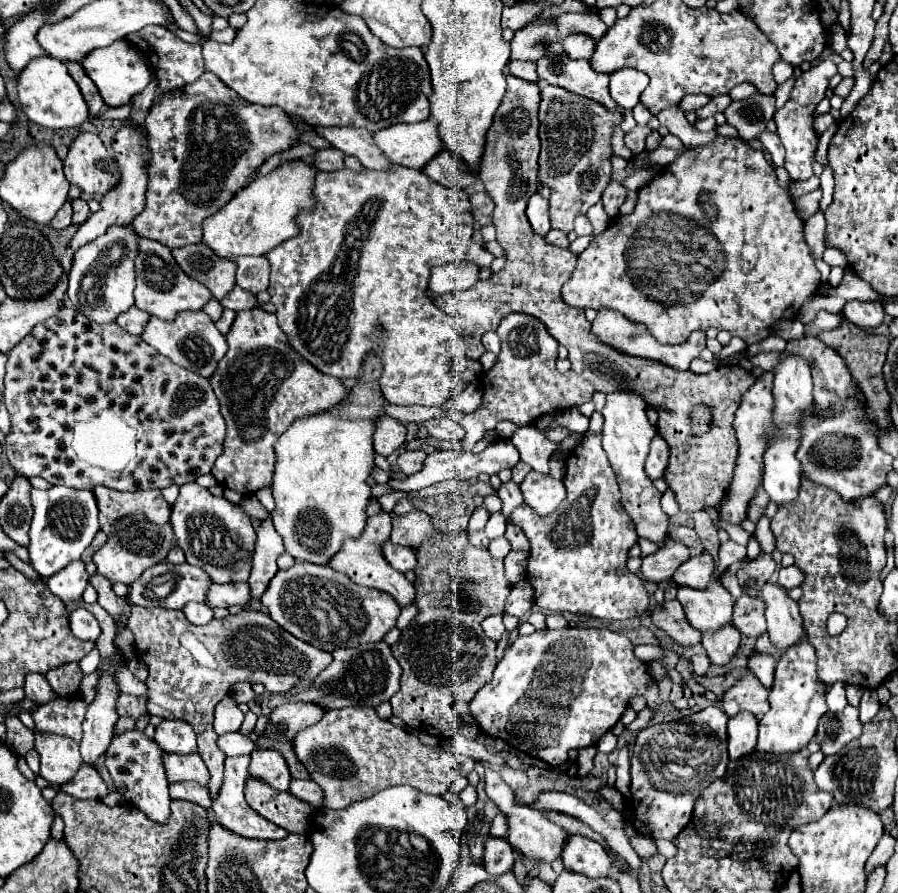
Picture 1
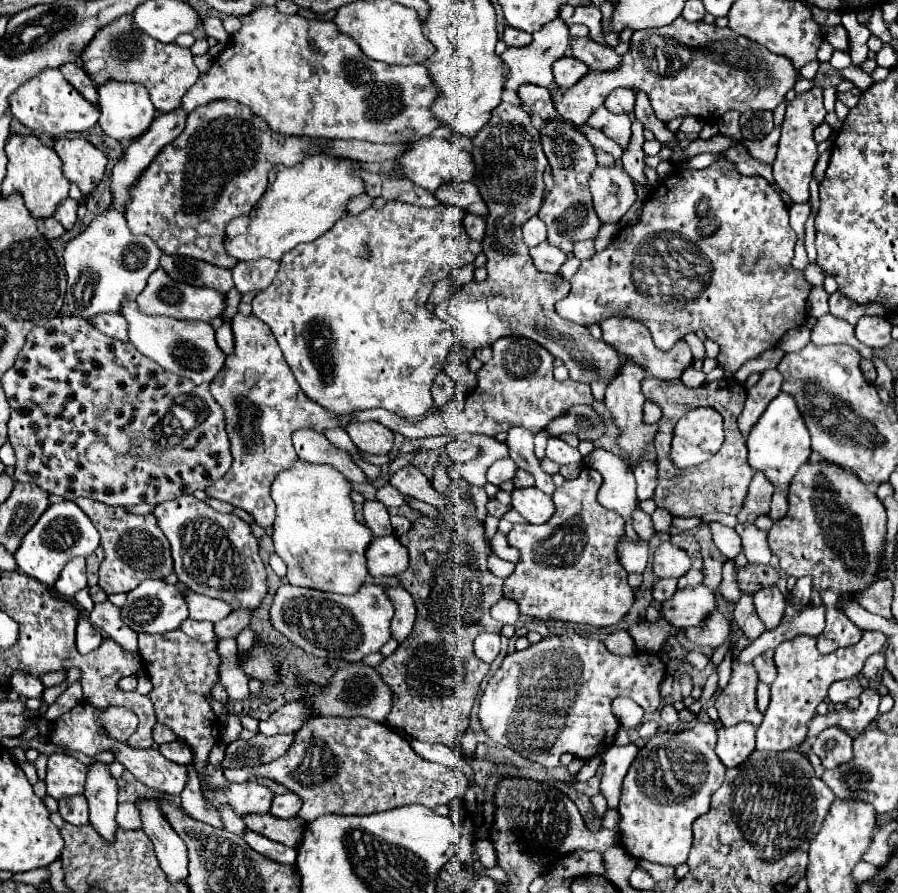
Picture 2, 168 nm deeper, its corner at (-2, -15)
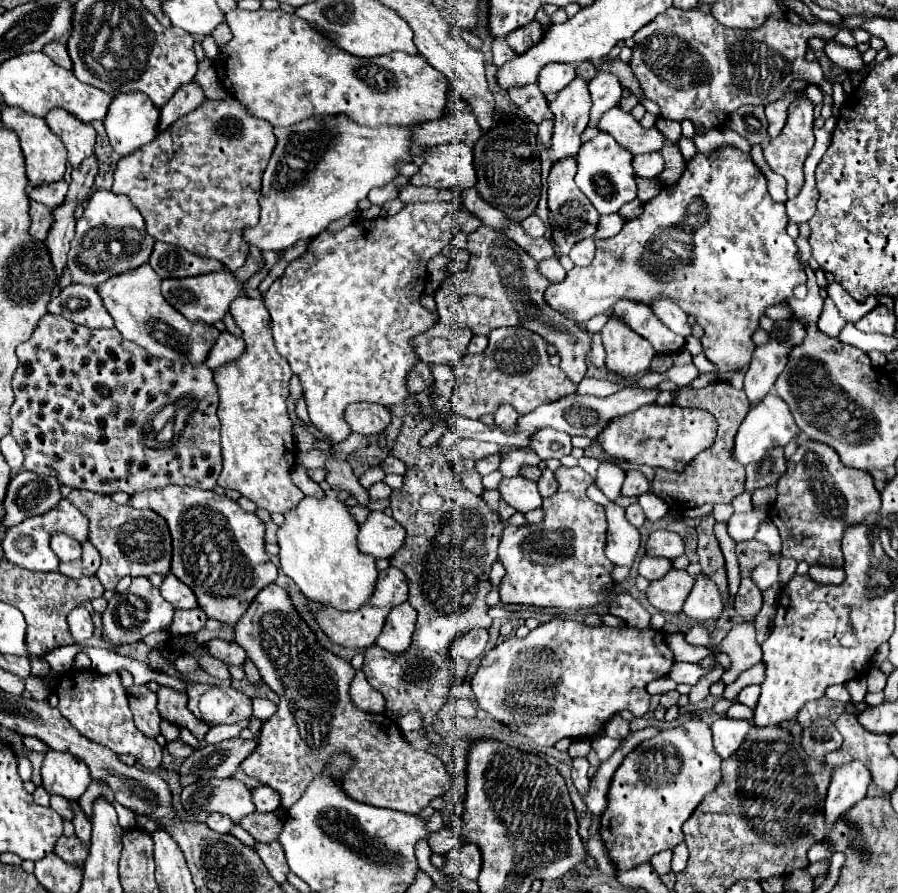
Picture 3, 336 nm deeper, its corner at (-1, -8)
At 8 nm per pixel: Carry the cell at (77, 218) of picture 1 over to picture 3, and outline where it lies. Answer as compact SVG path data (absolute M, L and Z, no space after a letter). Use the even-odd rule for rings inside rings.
M60 180L56 184L42 184L42 188L32 188L32 190L28 190L28 196L30 196L30 200L56 208L64 202L66 192L68 192L68 182Z

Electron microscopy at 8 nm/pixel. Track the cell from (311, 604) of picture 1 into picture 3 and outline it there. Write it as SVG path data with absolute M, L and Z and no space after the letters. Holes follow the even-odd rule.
M390 566L386 570L380 572L378 582L376 582L376 590L372 594L372 598L366 602L366 606L362 606L358 612L338 612L334 608L324 608L324 606L314 606L310 602L312 614L316 616L320 628L324 630L324 634L340 646L348 646L348 648L368 648L374 644L374 640L380 636L382 628L384 628L384 620L390 614L390 610L402 602L408 600L408 580L404 576L404 572L398 568Z

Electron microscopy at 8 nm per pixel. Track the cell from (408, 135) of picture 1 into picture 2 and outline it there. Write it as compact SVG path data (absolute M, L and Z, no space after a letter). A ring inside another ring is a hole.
M435 135L409 143L409 151L405 151L405 155L401 155L401 159L397 159L397 163L401 165L401 171L407 179L411 179L415 185L419 185L431 193L435 193L437 187L441 187L443 183L449 183L449 181L457 181L457 183L469 181L475 173L473 159L467 151L463 151L463 149L451 145L447 139L441 139Z

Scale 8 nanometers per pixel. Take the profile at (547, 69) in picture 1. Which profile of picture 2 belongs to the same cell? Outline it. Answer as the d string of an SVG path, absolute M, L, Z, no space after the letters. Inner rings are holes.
M605 105L597 107L597 111L593 111L589 115L587 125L593 127L593 129L603 131L609 139L619 143L621 147L625 147L629 143L629 137L631 137L631 121L629 121L629 117L627 115L615 115Z

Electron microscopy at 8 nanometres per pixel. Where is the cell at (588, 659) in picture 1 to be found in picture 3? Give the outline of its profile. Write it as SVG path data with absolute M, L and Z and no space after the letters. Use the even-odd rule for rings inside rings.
M554 618L530 630L526 638L510 636L496 644L480 662L470 680L476 702L494 718L516 720L516 728L538 746L554 746L560 738L586 738L604 728L608 718L620 710L630 710L636 718L648 712L646 684L668 676L674 654L666 644L666 634L660 630L638 630L630 626L586 626L568 618Z

